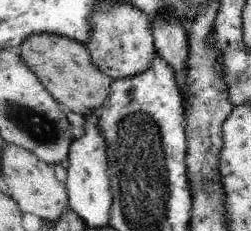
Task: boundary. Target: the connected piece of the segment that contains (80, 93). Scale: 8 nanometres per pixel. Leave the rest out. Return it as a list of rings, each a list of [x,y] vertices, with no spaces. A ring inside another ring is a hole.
[[[45,32],[27,38],[23,48],[25,48],[23,60],[27,62],[27,66],[35,71],[41,82],[66,109],[85,117],[95,110],[99,112],[110,96],[110,87],[114,80],[95,66],[90,50],[87,50],[83,43],[59,34]]]

